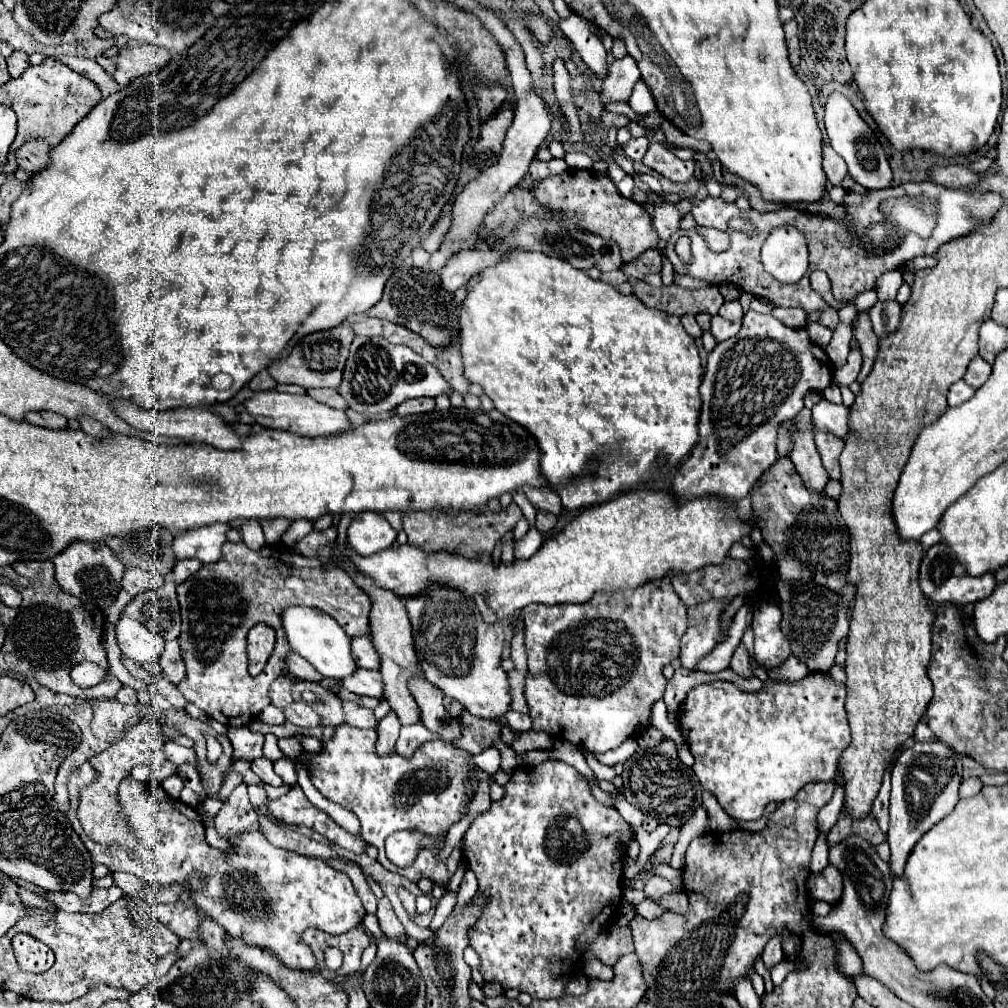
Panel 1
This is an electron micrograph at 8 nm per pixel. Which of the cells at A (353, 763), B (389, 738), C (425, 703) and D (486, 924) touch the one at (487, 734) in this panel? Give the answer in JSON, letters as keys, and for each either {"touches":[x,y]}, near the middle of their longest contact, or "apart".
{"A":{"touches":[460,749]},"B":"apart","C":{"touches":[460,730]},"D":"apart"}

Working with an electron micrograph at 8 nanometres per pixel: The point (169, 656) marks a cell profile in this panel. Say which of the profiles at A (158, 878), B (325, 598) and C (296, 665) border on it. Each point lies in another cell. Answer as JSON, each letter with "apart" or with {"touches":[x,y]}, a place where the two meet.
{"A":"apart","B":{"touches":[183,662]},"C":"apart"}

